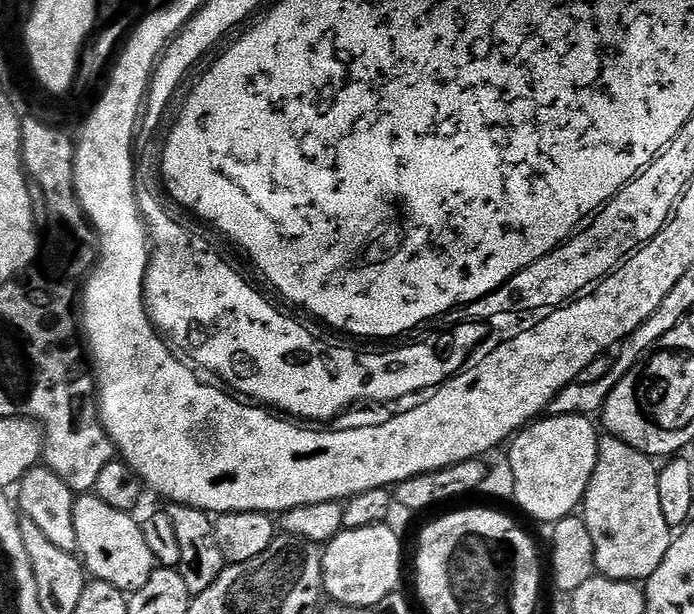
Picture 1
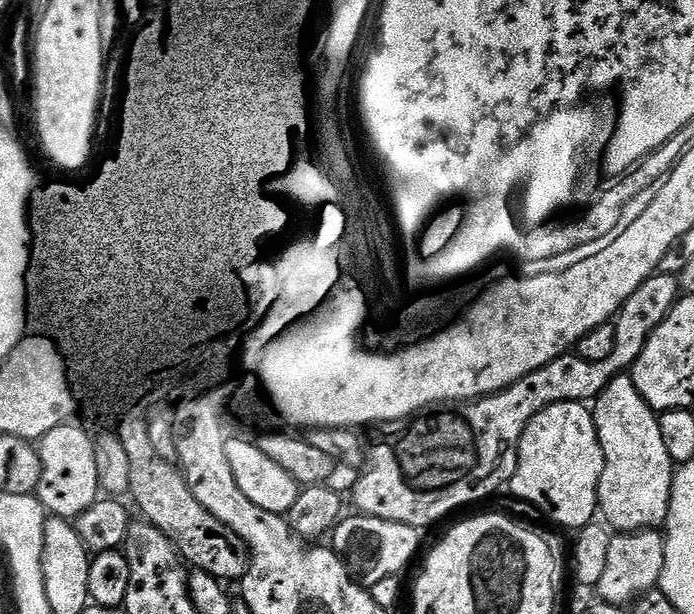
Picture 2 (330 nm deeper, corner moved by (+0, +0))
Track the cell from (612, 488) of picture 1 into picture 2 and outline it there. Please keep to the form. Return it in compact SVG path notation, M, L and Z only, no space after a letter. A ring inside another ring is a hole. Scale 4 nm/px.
M625 374L612 379L606 390L602 390L602 394L596 397L592 417L604 451L604 469L598 482L596 499L599 515L604 515L603 523L617 533L663 529L668 523L674 465L662 442L660 417L656 409L648 405L642 394L638 394L638 386L632 381L631 375Z

